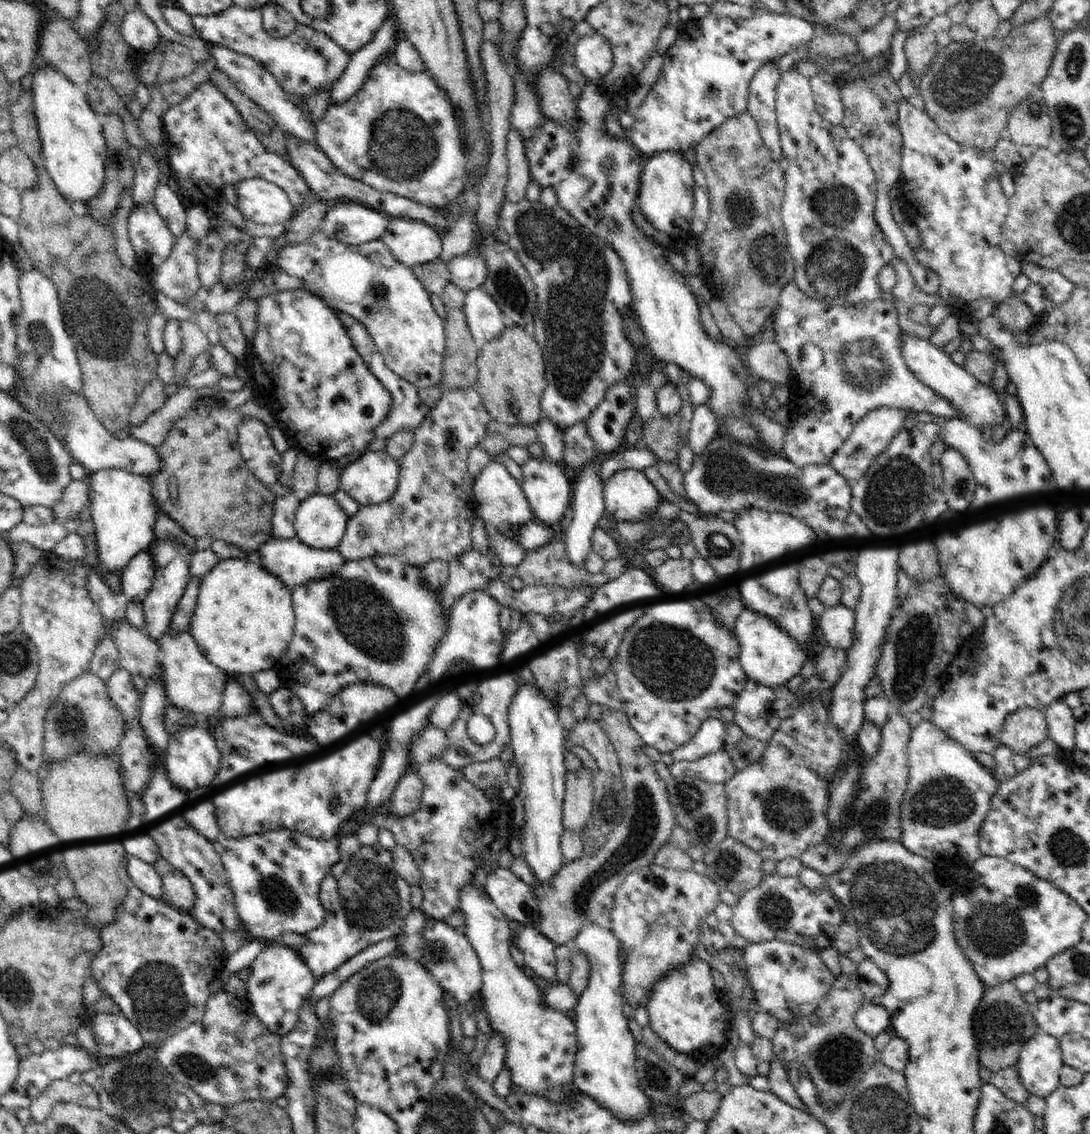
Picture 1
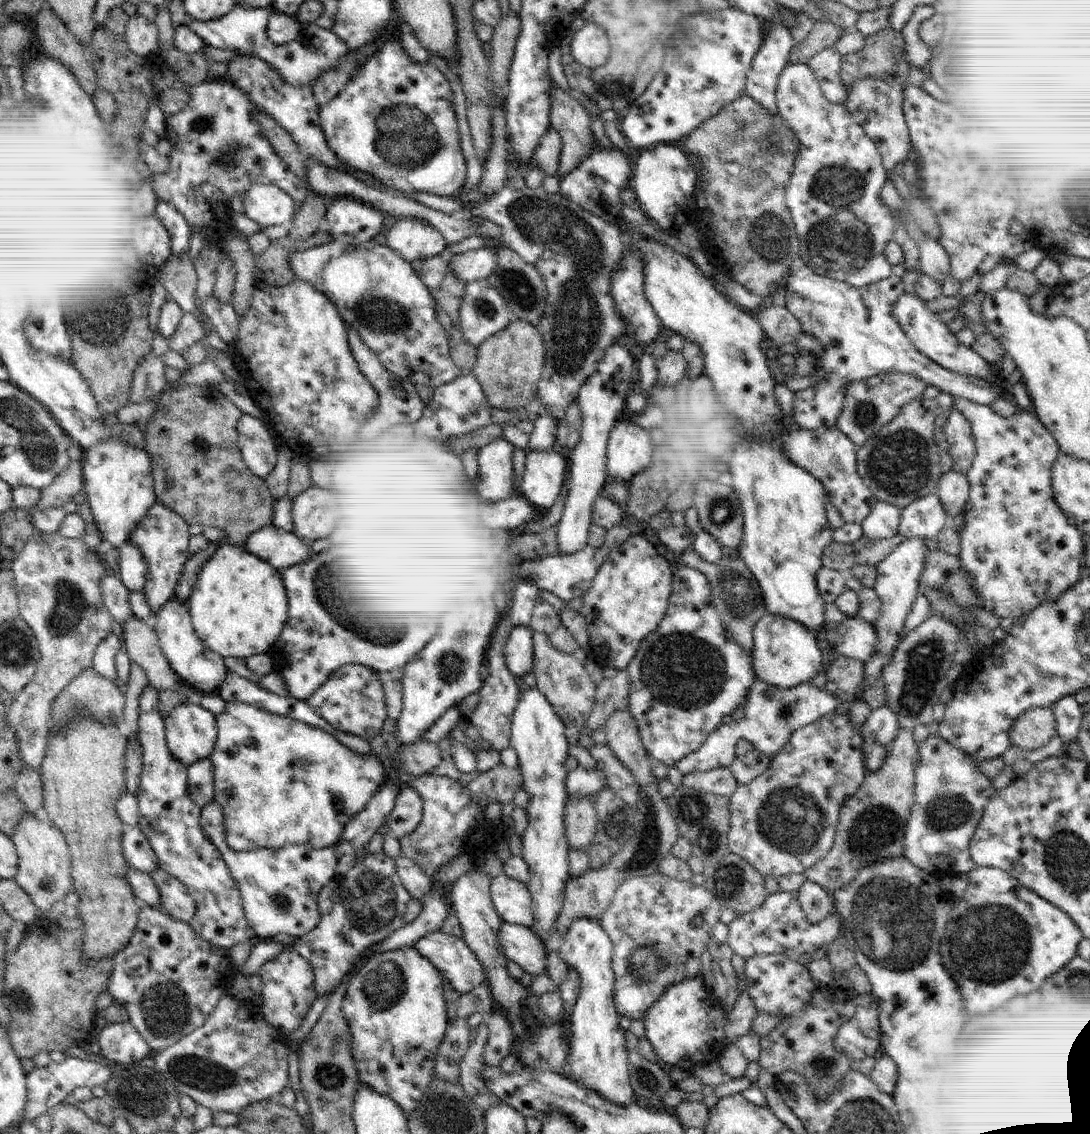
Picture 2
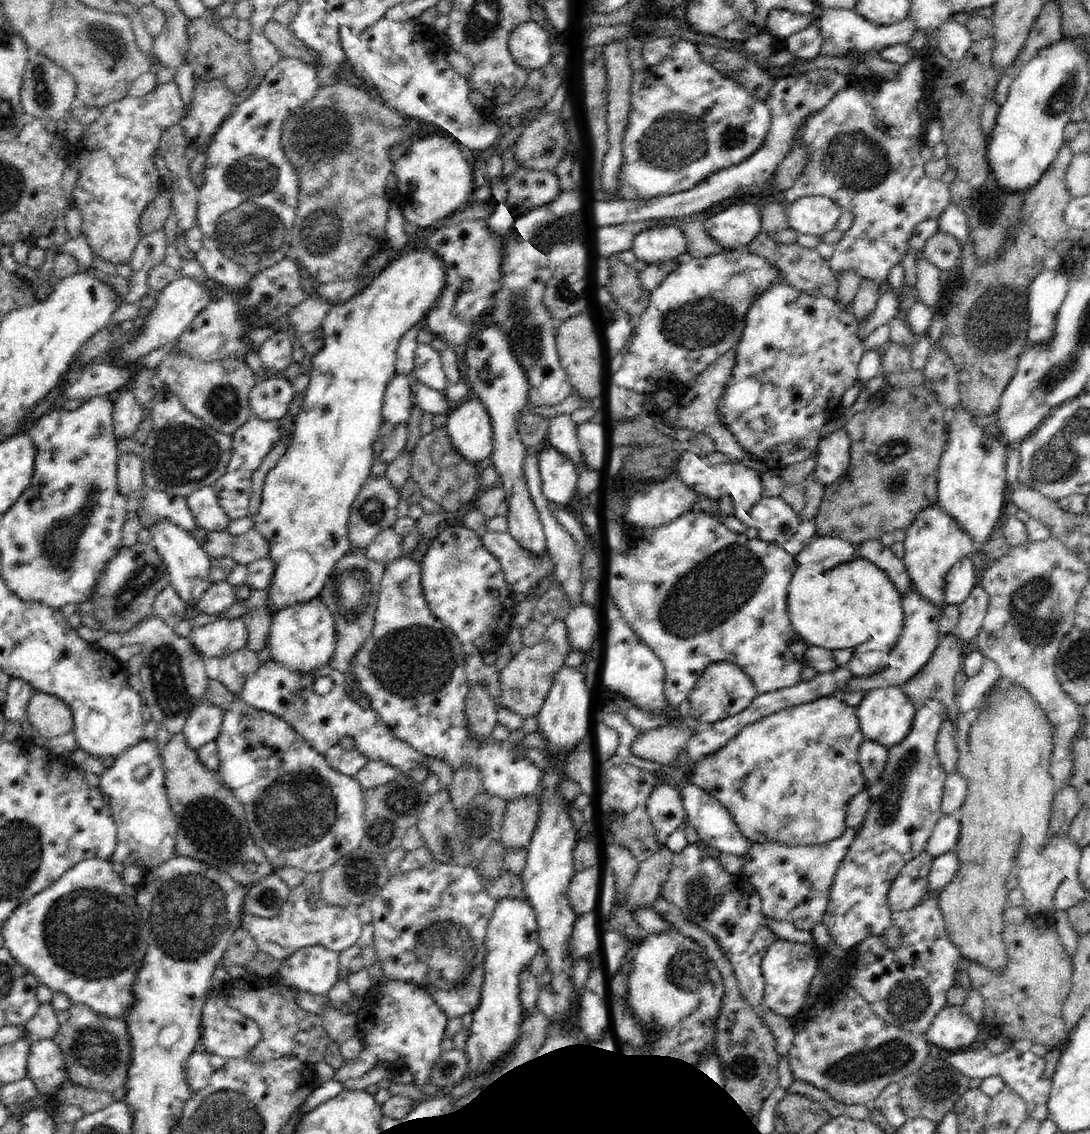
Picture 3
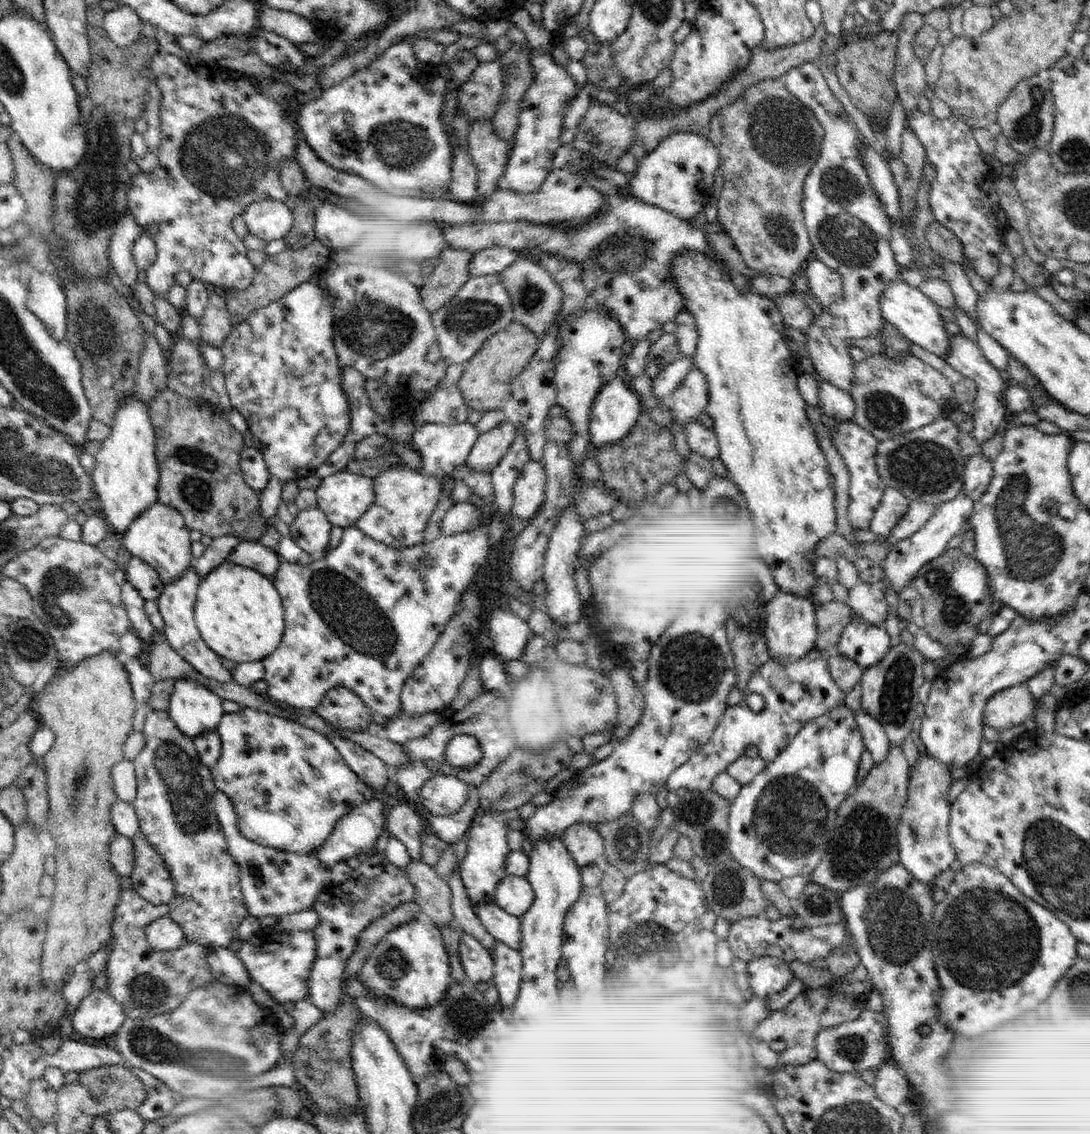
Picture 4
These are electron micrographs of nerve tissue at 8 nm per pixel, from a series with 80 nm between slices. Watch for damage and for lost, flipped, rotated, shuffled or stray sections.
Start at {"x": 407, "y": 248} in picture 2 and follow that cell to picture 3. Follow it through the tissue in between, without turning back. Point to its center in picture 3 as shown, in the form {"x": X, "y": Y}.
{"x": 665, "y": 243}

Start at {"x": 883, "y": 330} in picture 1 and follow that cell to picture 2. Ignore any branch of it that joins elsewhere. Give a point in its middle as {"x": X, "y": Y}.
{"x": 861, "y": 339}

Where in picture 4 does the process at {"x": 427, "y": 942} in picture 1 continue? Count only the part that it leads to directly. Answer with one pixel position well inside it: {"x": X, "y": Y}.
{"x": 477, "y": 961}

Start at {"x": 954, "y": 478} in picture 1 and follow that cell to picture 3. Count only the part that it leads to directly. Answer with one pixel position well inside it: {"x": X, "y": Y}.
{"x": 127, "y": 414}

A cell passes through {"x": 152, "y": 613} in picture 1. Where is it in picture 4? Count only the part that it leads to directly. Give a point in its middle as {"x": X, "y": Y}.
{"x": 161, "y": 537}

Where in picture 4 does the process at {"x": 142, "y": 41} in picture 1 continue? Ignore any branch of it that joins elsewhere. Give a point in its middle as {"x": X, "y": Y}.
{"x": 123, "y": 26}

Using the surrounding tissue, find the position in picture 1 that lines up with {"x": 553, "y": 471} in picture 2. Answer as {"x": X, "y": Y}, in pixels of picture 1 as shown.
{"x": 554, "y": 496}

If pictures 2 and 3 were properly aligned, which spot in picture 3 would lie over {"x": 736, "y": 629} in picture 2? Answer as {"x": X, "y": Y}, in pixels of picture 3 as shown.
{"x": 356, "y": 620}

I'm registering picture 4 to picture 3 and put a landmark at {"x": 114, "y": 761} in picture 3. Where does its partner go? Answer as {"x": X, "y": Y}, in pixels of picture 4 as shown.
{"x": 946, "y": 761}

